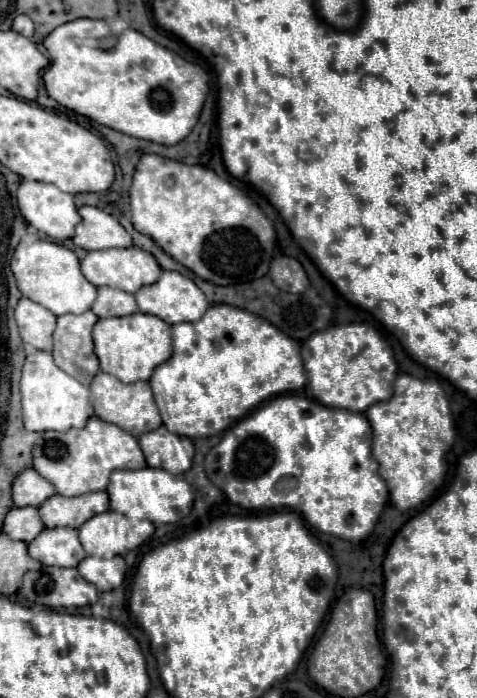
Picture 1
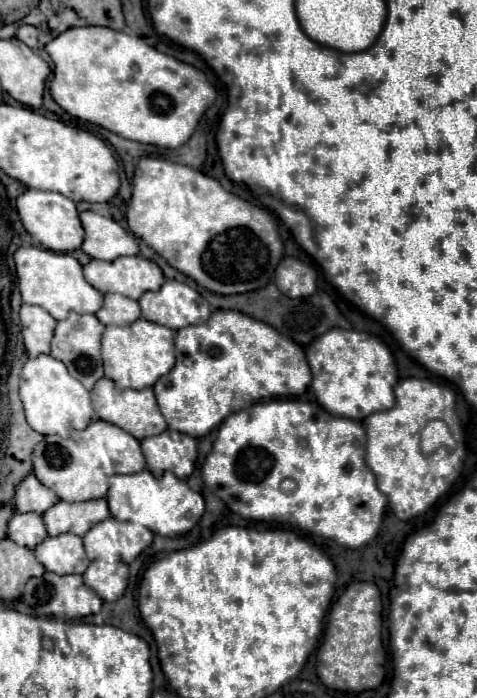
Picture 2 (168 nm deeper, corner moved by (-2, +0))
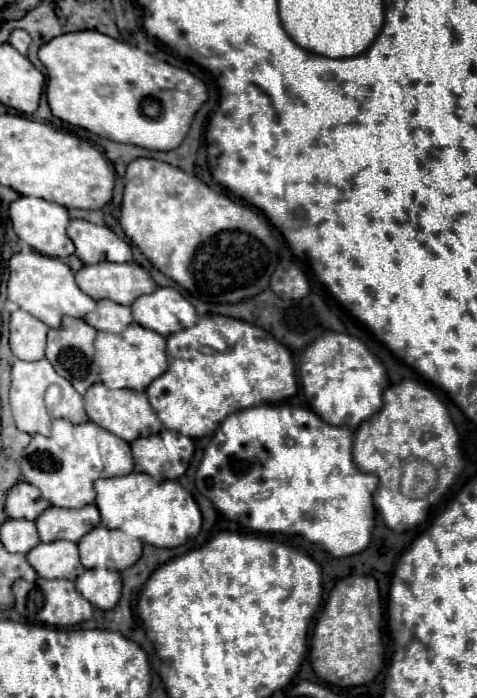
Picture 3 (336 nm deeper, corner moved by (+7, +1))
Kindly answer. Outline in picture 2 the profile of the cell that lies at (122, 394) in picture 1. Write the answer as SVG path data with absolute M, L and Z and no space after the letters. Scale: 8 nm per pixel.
M102 377L94 389L92 389L92 405L94 405L94 411L96 415L102 419L102 421L108 421L124 431L128 431L132 437L136 437L138 441L142 441L144 437L152 437L152 435L158 435L162 431L168 429L160 409L158 409L158 403L156 403L156 397L154 397L154 391L150 387L146 389L122 389L118 387L114 381Z

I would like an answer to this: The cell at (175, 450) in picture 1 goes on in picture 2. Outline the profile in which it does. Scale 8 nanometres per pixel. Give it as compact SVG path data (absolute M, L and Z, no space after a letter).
M168 429L160 435L142 439L140 445L142 445L142 453L146 457L146 467L150 473L156 473L156 477L160 477L160 473L172 471L172 473L176 473L176 477L186 479L194 471L194 461L198 457L198 445L196 445L196 439L190 435Z

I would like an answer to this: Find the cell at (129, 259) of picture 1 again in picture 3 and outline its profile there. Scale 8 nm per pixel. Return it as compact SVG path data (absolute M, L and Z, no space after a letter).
M101 260L97 264L85 264L75 272L75 280L93 300L107 298L119 304L133 304L139 296L157 288L151 274L135 262L115 264Z

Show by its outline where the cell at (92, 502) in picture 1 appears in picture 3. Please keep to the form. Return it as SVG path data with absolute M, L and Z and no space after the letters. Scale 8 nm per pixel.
M87 504L83 508L57 508L49 506L37 520L37 530L43 542L51 540L71 540L77 542L91 528L99 526L99 510L95 504Z

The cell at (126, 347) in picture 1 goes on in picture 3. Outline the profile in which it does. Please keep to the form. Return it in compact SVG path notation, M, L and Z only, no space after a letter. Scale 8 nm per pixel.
M131 324L127 330L119 334L97 332L95 352L97 352L95 362L99 366L99 380L107 388L131 388L143 392L151 384L151 380L155 380L167 370L165 338L139 324Z

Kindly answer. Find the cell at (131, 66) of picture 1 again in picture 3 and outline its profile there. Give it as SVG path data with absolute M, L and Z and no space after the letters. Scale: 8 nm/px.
M95 30L61 34L45 42L39 48L39 60L47 68L47 102L53 116L123 144L135 144L149 150L177 148L189 132L193 116L207 100L205 84L191 72L175 68L127 42Z

